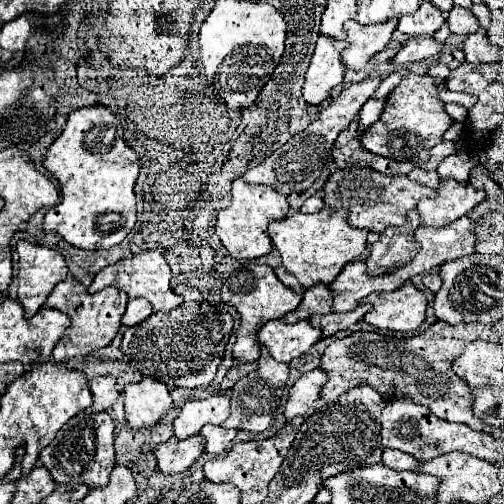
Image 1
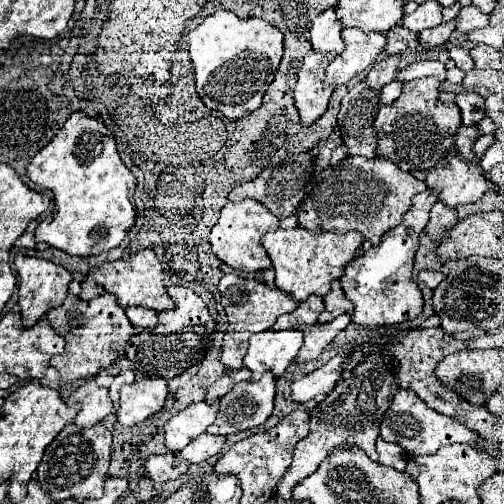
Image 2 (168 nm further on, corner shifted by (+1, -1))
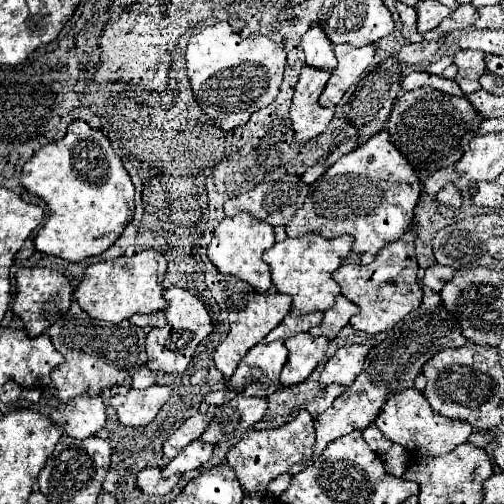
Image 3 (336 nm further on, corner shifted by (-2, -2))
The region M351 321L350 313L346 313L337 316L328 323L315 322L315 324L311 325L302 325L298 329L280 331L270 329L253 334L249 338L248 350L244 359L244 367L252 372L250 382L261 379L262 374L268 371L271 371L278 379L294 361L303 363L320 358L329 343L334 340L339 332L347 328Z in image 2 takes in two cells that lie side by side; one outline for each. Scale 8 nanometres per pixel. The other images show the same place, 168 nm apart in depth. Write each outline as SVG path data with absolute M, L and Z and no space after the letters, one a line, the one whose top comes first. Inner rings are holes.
M346 313L337 316L328 323L315 322L315 324L299 327L298 330L303 331L304 342L298 356L295 357L295 362L303 363L320 358L329 343L334 340L339 332L347 328L351 321L350 313Z
M267 330L253 334L248 341L244 367L251 373L250 382L271 371L277 379L295 361L304 342L302 330Z

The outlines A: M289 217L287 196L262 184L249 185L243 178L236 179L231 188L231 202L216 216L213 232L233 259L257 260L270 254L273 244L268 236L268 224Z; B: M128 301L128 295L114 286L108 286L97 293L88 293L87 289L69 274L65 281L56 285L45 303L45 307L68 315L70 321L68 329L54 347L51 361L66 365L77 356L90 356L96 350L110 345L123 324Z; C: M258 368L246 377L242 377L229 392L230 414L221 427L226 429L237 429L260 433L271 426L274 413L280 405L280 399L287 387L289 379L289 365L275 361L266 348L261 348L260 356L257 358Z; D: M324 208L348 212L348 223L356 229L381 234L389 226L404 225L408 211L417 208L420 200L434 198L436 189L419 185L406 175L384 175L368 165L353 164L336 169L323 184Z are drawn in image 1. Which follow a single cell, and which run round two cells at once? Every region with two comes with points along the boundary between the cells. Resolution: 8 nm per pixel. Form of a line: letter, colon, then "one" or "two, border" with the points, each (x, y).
A: one
B: one
C: one
D: one

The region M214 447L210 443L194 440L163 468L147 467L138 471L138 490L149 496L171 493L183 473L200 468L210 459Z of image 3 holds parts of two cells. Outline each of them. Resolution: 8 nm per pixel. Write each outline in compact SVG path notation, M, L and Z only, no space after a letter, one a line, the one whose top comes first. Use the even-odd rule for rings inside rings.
M194 440L182 449L177 457L169 460L168 464L161 468L162 477L167 478L175 474L181 476L183 473L200 468L210 459L214 447L210 443Z
M147 467L138 471L136 485L145 495L163 496L173 491L180 477L175 474L165 478L162 477L161 468Z

